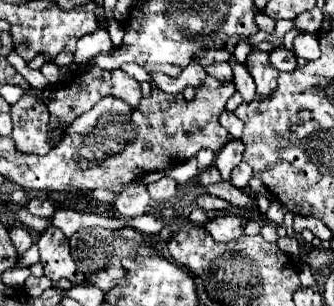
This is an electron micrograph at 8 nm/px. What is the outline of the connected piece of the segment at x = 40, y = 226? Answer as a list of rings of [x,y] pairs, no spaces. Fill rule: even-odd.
[[[21,209],[21,215],[17,215],[27,227],[31,227],[31,229],[35,229],[35,231],[43,231],[45,227],[49,227],[51,223],[49,223],[49,219],[39,219],[39,217],[33,217],[29,211],[25,211],[25,209]]]

